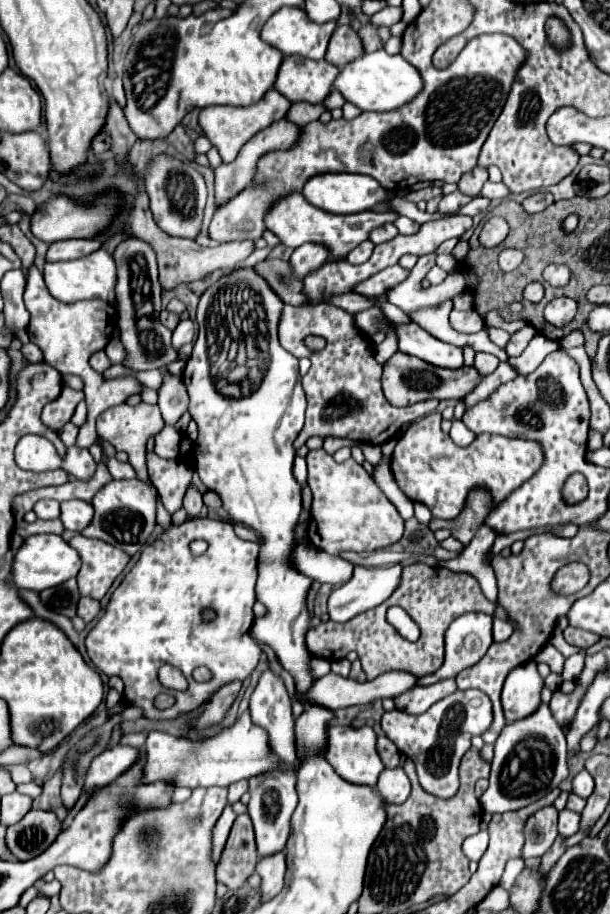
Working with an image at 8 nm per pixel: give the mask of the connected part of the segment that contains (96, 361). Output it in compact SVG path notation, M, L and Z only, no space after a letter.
M99 351L99 353L95 353L95 355L91 357L91 367L93 367L97 373L103 373L105 369L111 367L111 361L107 359L105 351Z

